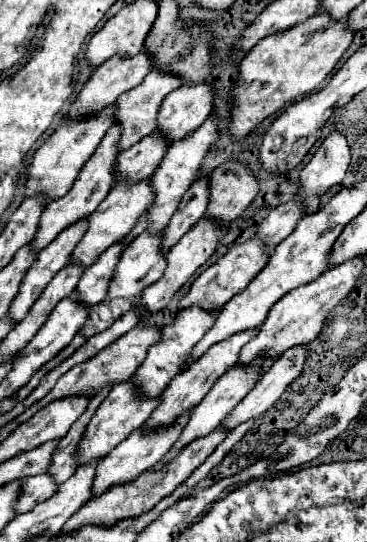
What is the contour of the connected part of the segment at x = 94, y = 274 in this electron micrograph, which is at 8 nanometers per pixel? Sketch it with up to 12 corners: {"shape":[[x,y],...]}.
{"shape":[[115,244],[89,266],[77,284],[77,302],[95,306],[119,262]]}

